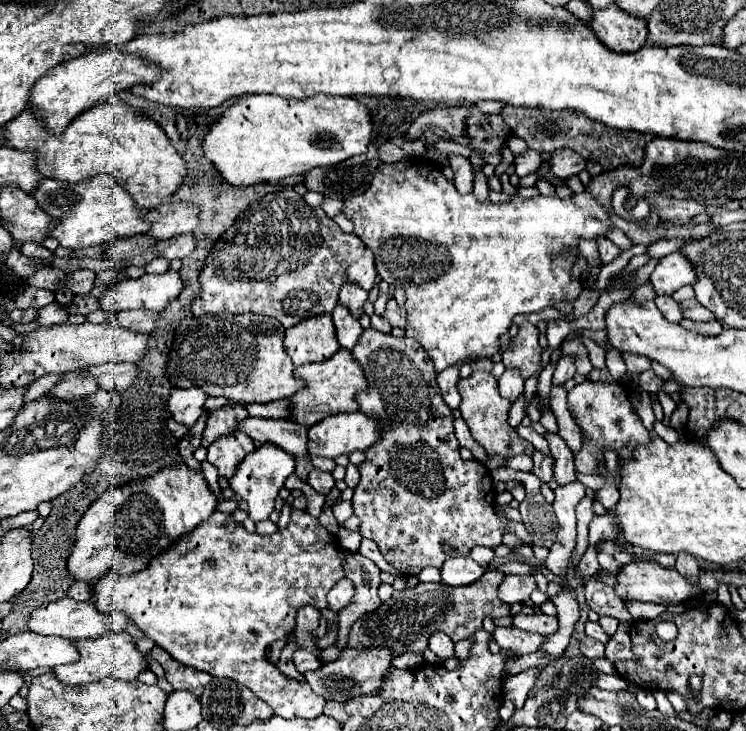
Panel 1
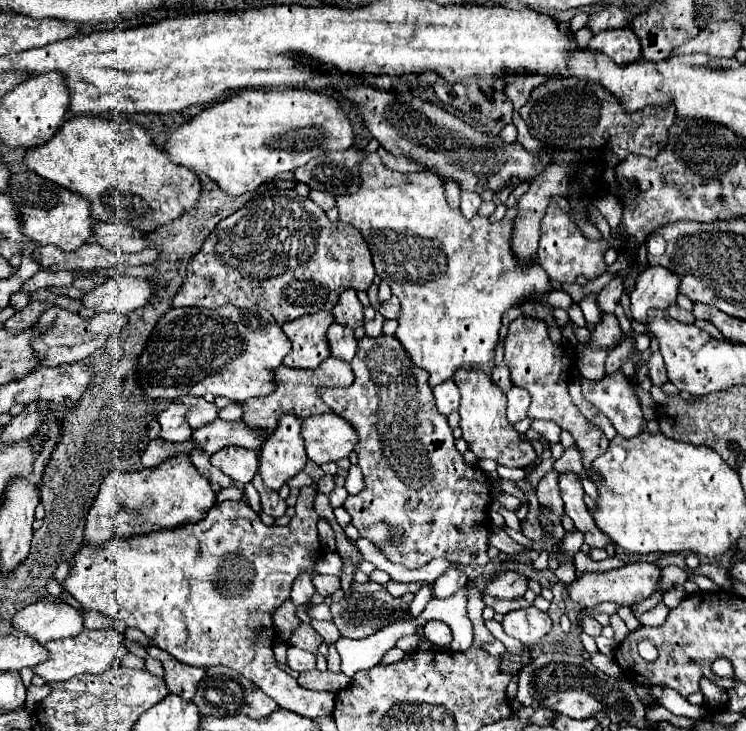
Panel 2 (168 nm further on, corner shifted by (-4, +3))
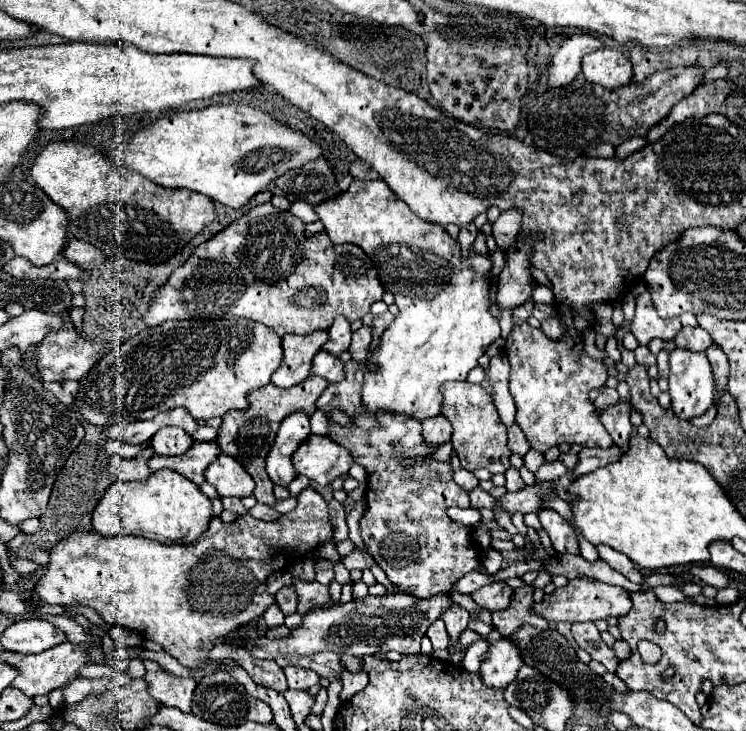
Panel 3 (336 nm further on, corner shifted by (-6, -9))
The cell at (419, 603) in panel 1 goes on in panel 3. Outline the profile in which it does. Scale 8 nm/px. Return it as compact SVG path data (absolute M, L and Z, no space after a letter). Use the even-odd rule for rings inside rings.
M532 586L518 588L518 594L512 594L512 602L506 610L492 614L492 626L502 634L508 636L510 632L516 632L522 624L534 624L536 628L546 628L548 622L542 620L536 612L530 612L532 600Z

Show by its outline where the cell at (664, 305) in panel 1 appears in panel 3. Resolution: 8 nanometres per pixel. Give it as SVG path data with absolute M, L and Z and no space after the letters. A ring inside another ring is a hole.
M686 326L686 328L682 328L682 330L676 334L674 344L676 344L676 348L682 348L682 350L706 352L706 350L714 344L714 340L712 340L712 336L706 334L700 326L696 326L696 328Z

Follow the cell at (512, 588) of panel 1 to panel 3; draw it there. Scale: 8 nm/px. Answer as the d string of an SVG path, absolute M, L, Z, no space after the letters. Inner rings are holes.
M504 582L486 584L486 586L482 586L480 590L476 590L476 592L470 594L470 598L472 598L478 606L482 606L482 608L486 608L486 610L490 610L490 612L508 608L508 606L510 606L510 596L512 596L512 588L510 588L508 584L504 584Z

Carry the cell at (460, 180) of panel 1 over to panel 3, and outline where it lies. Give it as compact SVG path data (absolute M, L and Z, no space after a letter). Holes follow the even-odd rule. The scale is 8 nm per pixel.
M468 224L466 228L460 230L460 236L458 236L458 242L460 242L460 248L462 248L462 258L468 258L470 252L472 252L472 244L476 240L476 226L474 224Z

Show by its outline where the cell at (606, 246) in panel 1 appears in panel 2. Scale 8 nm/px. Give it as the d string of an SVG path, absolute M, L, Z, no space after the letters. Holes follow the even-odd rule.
M554 290L550 294L546 294L542 298L542 304L552 304L554 308L562 308L568 310L568 308L574 303L572 299L568 299L568 294L564 290Z

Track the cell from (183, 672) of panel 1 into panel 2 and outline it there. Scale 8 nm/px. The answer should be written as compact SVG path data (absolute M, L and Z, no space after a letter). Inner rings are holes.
M150 646L146 650L152 658L158 658L164 666L164 680L172 694L178 694L186 700L192 700L192 694L196 694L198 682L204 678L204 668L194 668L188 664L178 662L174 656L168 656L166 652L160 652L160 648Z

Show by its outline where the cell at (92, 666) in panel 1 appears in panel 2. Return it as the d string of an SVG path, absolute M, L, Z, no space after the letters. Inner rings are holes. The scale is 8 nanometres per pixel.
M84 630L82 636L60 638L44 644L50 650L50 658L44 664L34 666L34 674L42 676L46 682L64 682L78 674L102 674L120 662L122 656L128 654L124 644L124 634L114 630Z

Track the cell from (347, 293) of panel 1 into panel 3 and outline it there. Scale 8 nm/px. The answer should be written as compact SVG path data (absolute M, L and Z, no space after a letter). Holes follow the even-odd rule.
M338 316L338 320L334 320L334 324L328 330L328 342L322 346L322 350L338 356L344 350L348 350L350 338L352 338L350 322L348 320L342 320L342 316Z

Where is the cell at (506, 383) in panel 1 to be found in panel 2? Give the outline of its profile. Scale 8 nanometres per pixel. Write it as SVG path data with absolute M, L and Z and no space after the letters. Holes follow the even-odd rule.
M512 386L506 392L506 398L508 398L508 412L506 414L508 414L510 424L516 424L518 420L526 418L526 412L530 406L528 392L524 392L524 388L520 388L520 386Z

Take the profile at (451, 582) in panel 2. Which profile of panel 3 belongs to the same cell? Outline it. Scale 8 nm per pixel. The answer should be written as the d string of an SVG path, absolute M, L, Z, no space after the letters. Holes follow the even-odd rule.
M452 604L448 610L446 610L446 616L442 616L444 624L446 624L446 630L448 630L448 648L450 646L456 646L460 634L466 630L468 622L470 622L470 614L466 610L462 610L458 604Z

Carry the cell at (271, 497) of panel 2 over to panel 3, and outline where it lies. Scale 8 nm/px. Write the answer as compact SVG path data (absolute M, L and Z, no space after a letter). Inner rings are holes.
M310 376L306 382L300 382L298 386L292 388L278 388L274 384L268 384L264 388L258 388L254 392L248 392L248 408L246 410L234 410L222 416L222 426L218 428L218 438L216 444L220 446L220 450L232 458L236 458L244 470L254 478L256 488L254 488L254 496L258 502L270 504L276 500L272 494L272 480L268 478L266 470L264 470L264 458L270 450L270 444L274 442L274 436L278 432L276 426L280 426L280 422L294 414L294 412L306 412L306 414L314 414L316 410L316 400L318 396L324 392L324 388L330 382L326 380L318 380L318 376Z

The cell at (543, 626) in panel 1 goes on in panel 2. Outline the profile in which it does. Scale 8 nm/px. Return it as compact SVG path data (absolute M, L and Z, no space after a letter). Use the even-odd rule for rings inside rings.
M530 606L506 614L502 620L502 628L508 636L514 636L524 644L538 644L542 636L552 630L552 620L546 612L538 610L536 606Z

